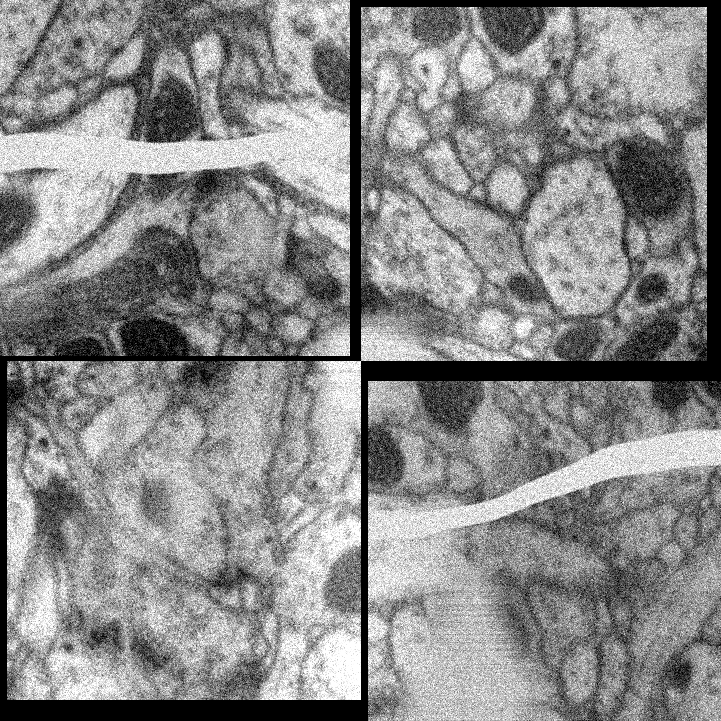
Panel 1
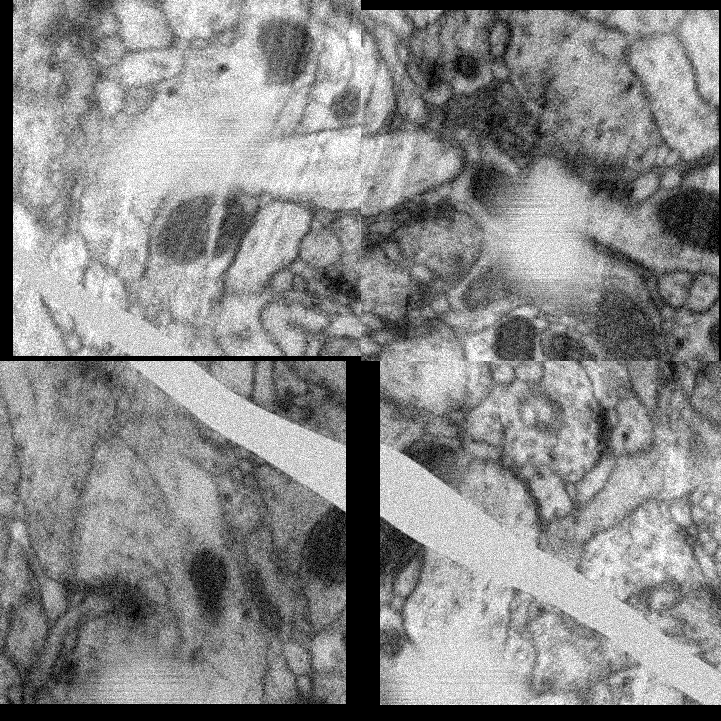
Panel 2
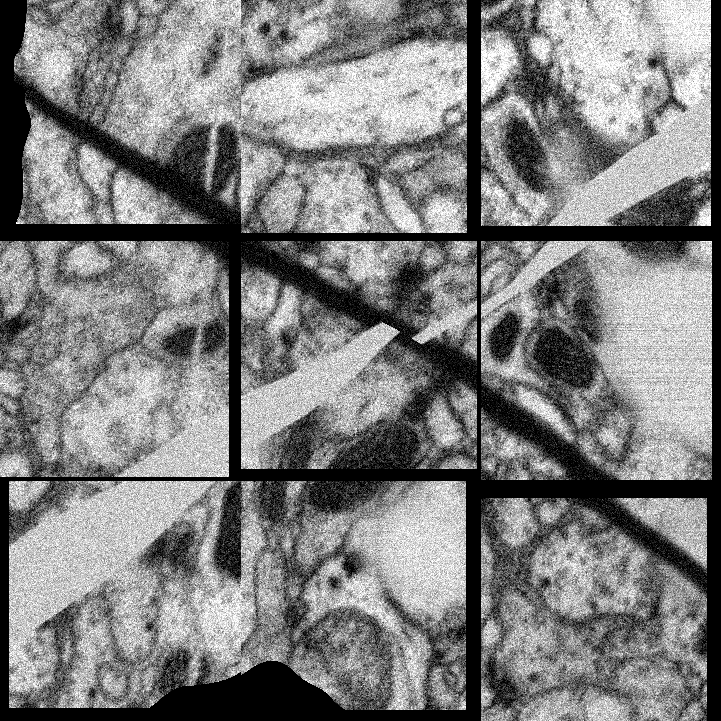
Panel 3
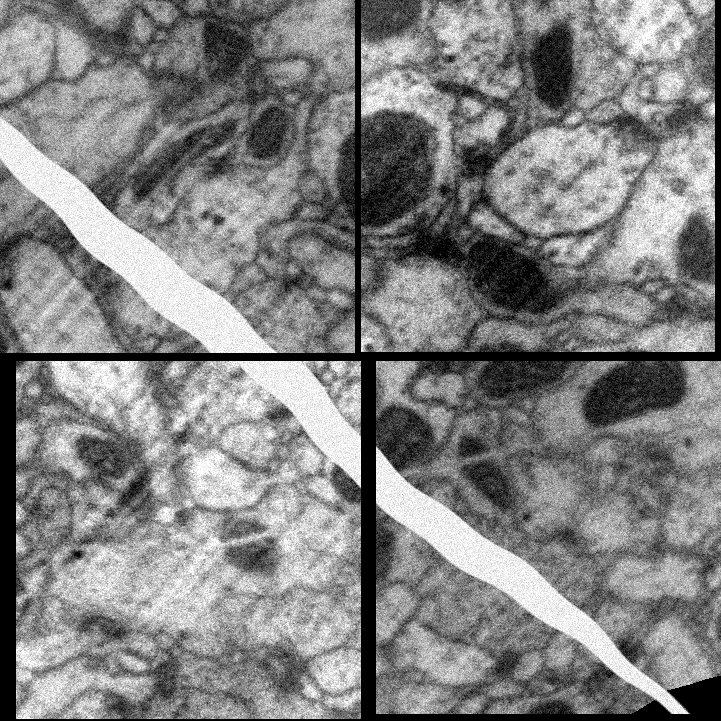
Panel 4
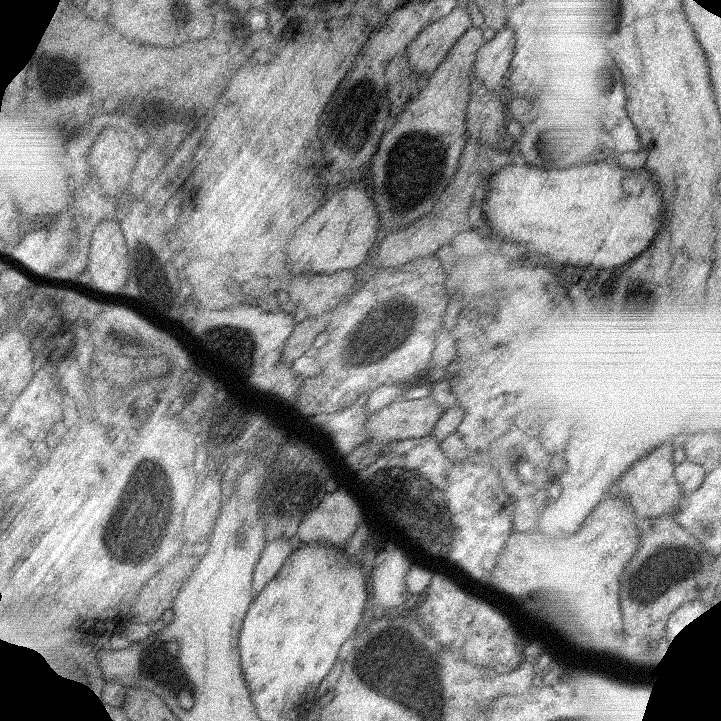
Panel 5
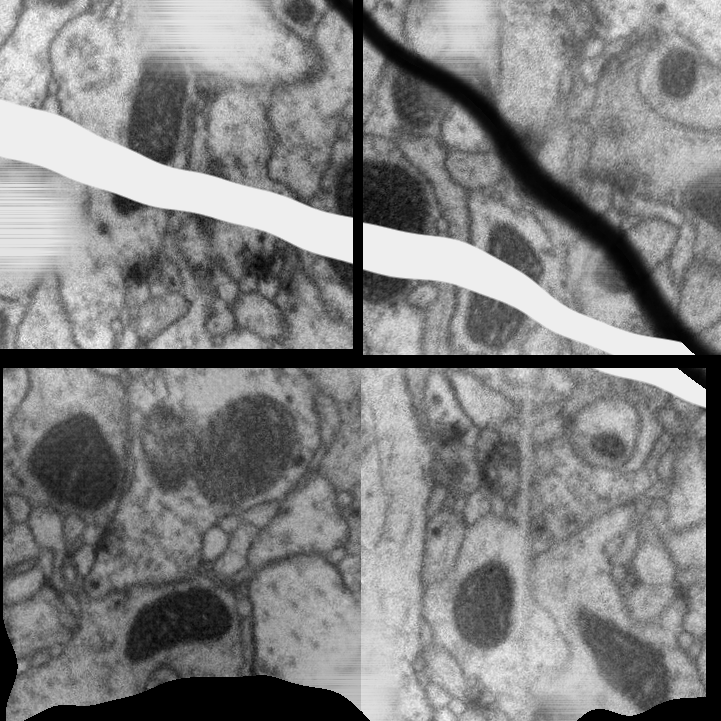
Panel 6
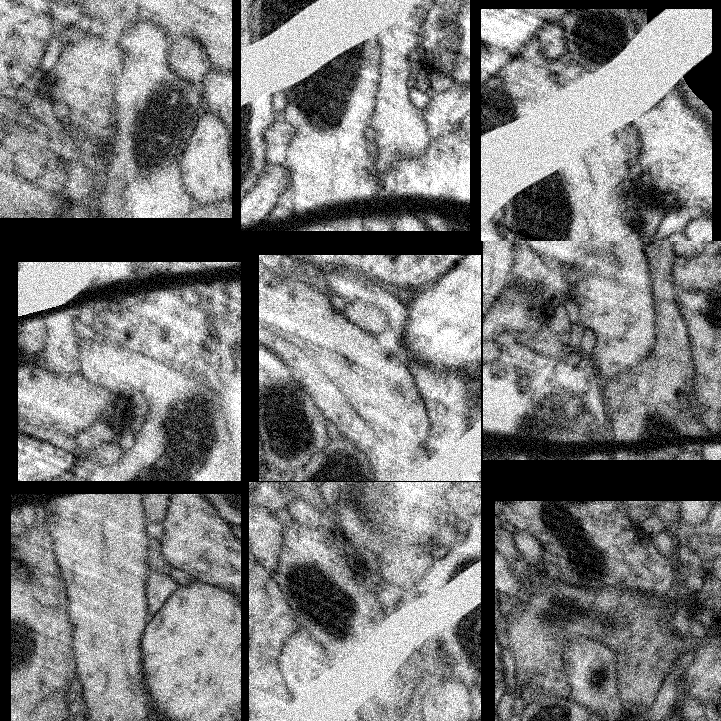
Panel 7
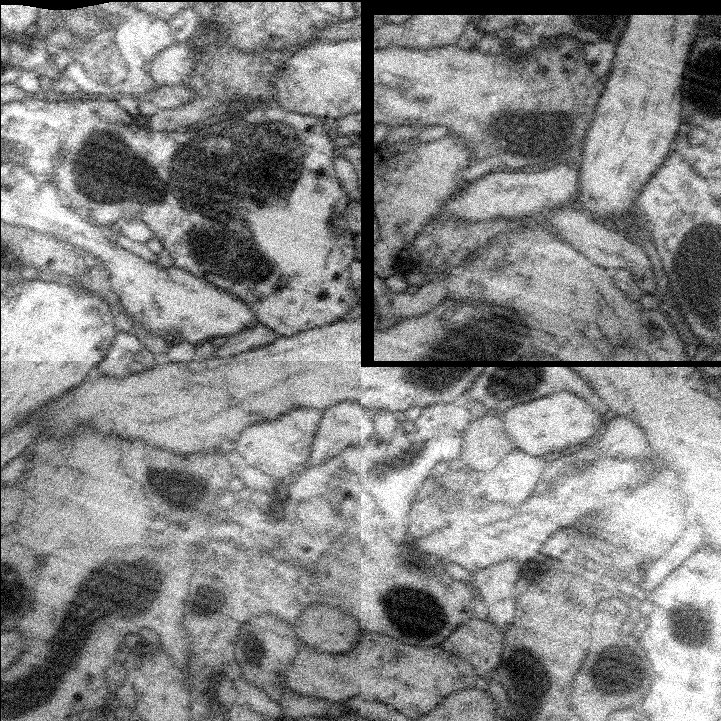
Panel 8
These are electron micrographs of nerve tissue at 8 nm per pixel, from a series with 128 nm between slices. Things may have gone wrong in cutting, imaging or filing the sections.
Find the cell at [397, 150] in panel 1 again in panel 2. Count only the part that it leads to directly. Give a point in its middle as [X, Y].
[636, 432]

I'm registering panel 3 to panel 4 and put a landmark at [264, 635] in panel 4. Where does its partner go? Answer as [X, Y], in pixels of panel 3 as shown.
[121, 134]

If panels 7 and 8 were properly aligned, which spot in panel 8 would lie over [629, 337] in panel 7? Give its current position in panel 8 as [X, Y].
[321, 78]

